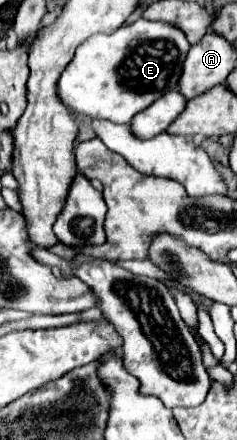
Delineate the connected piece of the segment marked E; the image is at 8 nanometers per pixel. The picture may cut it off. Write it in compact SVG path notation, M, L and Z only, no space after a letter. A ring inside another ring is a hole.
M138 19L112 33L98 33L86 39L58 81L58 95L74 115L128 123L158 97L178 87L180 59L184 63L190 43L182 29L164 23Z

